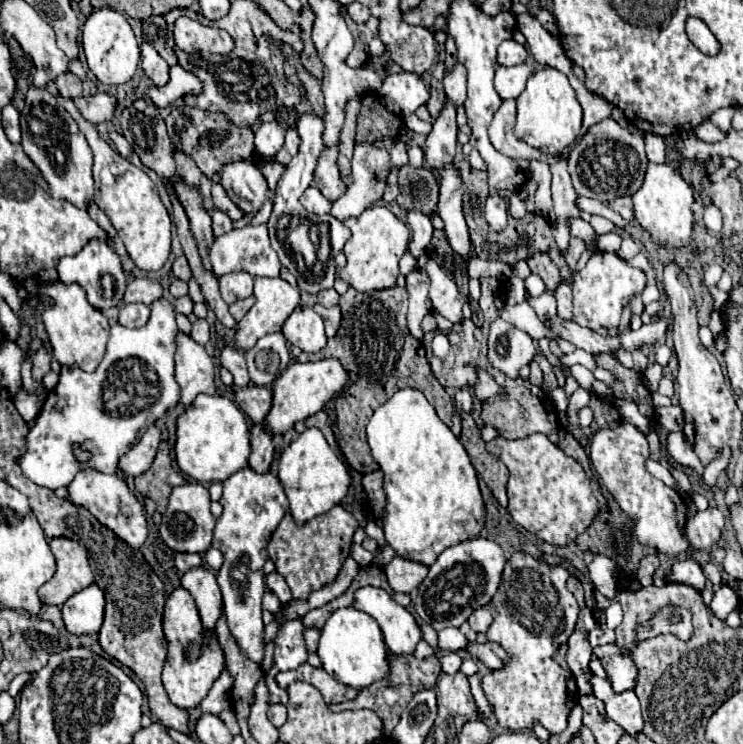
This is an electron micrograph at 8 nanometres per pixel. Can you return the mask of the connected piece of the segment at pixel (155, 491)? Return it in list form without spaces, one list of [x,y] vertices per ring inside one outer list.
[[[161,442],[151,468],[135,478],[135,488],[143,496],[151,498],[157,504],[157,512],[163,514],[167,510],[167,500],[171,496],[171,490],[187,482],[189,480],[183,478],[183,474],[173,468],[167,442]]]

